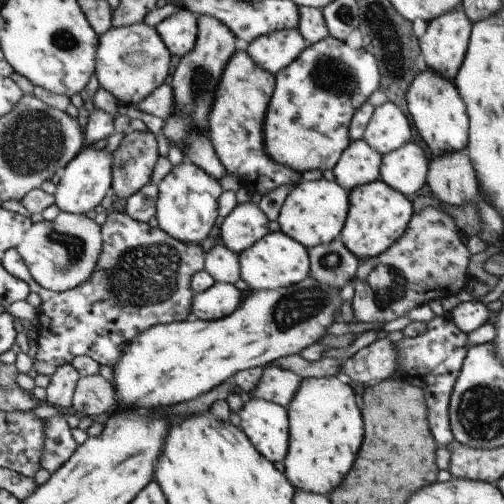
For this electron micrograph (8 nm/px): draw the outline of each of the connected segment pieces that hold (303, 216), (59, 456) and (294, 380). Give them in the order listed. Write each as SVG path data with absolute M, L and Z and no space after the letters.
M323 177L317 181L304 180L294 186L282 205L277 221L283 234L296 240L306 249L312 249L322 244L330 244L340 238L348 211L348 191L336 181L330 182Z
M63 415L44 418L44 436L40 468L54 473L70 459L78 445Z
M269 365L264 367L264 374L258 386L249 395L243 396L247 399L260 398L288 409L288 404L294 398L302 380L303 378L290 370Z

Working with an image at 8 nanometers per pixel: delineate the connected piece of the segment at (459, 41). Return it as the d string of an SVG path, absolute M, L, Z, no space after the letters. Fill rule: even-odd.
M462 7L449 10L440 16L436 16L435 19L430 19L427 22L424 35L418 38L419 47L424 55L427 68L454 82L458 69L466 56L472 25Z

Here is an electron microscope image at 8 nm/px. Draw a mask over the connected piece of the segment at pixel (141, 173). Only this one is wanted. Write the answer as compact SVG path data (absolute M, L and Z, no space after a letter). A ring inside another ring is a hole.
M129 130L122 138L118 149L112 153L112 194L114 198L128 199L150 183L152 172L158 163L158 142L150 131Z

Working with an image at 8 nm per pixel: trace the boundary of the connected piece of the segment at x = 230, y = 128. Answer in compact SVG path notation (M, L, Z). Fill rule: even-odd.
M237 50L226 64L208 120L212 148L226 174L237 176L245 190L262 196L277 186L300 182L301 175L275 163L265 151L263 122L275 87L275 75L251 59L247 50Z

